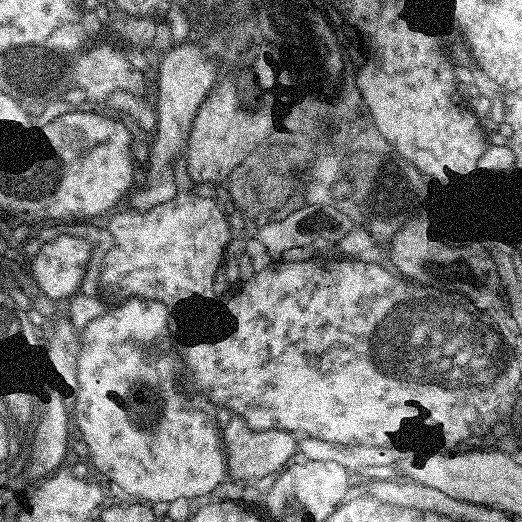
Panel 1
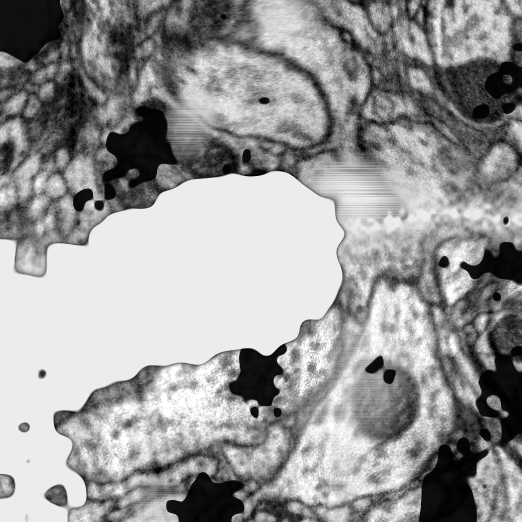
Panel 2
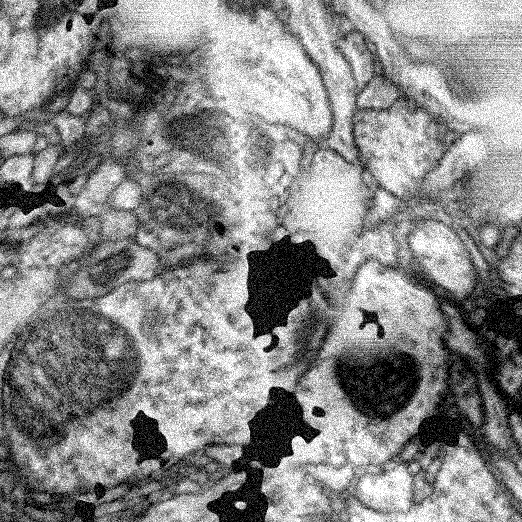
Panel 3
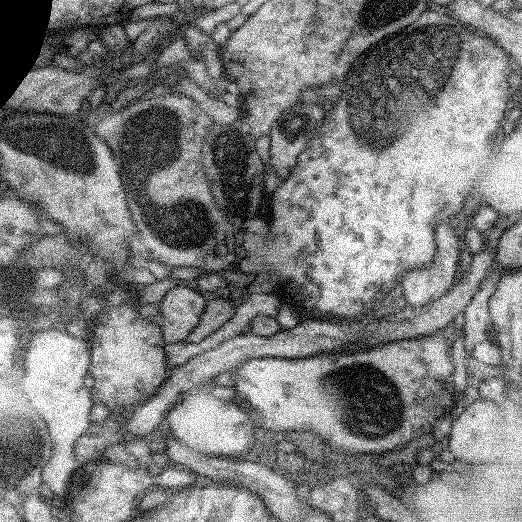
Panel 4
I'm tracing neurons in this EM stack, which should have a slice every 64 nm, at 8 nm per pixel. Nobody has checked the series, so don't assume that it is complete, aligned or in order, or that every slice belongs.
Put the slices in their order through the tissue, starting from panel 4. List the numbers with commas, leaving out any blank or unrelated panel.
4, 3, 2, 1

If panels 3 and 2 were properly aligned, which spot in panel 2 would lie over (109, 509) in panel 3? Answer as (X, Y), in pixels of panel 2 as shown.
(116, 504)

